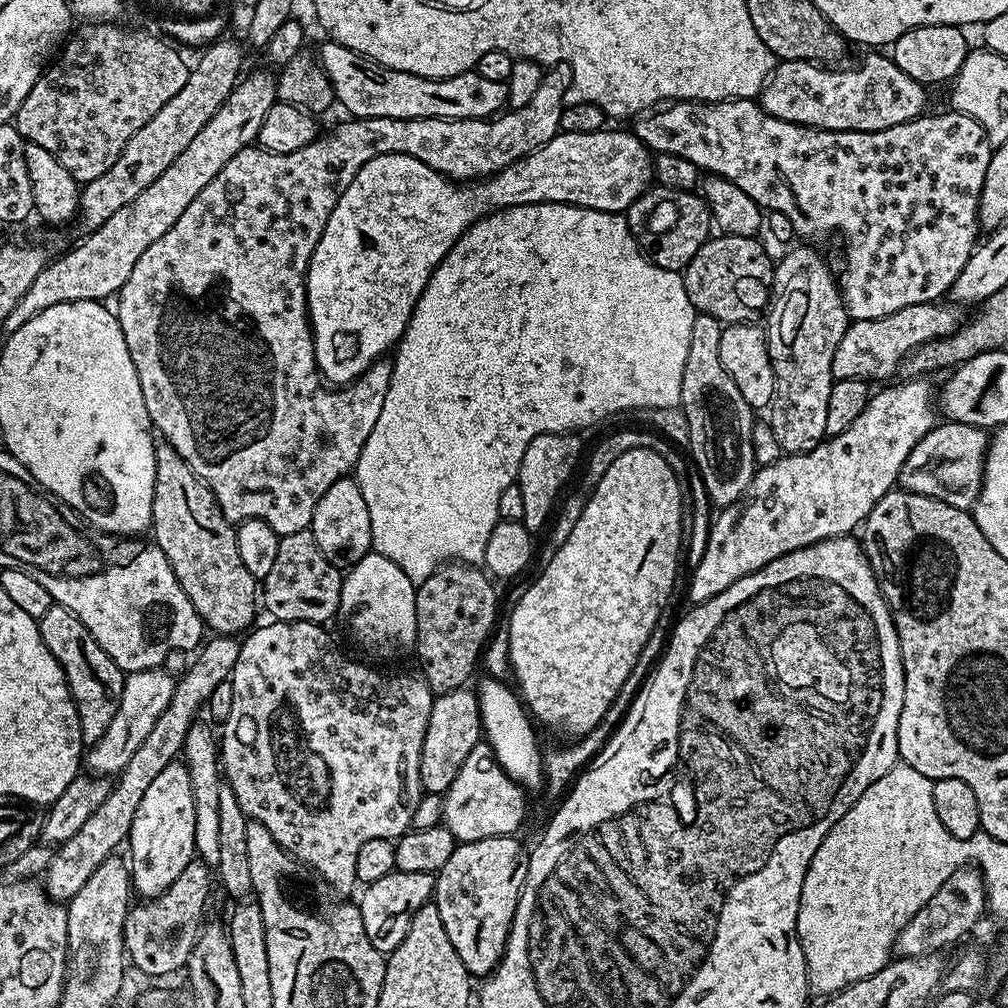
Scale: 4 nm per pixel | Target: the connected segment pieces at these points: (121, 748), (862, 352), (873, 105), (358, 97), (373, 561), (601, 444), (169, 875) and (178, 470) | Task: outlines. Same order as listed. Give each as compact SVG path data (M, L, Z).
M147 668L142 671L127 673L122 686L122 698L118 702L118 714L114 714L106 734L98 738L98 742L91 745L86 752L86 764L88 764L96 776L111 777L118 774L130 762L130 754L142 746L146 734L150 734L150 729L154 727L154 722L158 722L158 714L166 710L166 706L172 697L172 686L174 676L164 672L162 668Z
M948 302L906 306L902 310L894 310L894 314L886 318L851 321L846 334L842 334L842 342L838 342L838 350L834 350L833 381L891 381L893 379L891 376L895 377L899 373L901 362L918 346L926 342L934 342L943 336L949 336L955 328L960 327L962 317L955 312L957 309L951 303L948 303L949 305L944 303Z
M887 55L868 56L857 68L840 67L844 66L825 66L811 60L780 60L764 83L758 103L766 110L766 114L774 114L774 118L835 132L886 130L890 126L898 126L902 122L925 115L924 103L928 100L927 94L924 93L927 92L925 85L902 74L902 70L898 70L898 66Z
M325 39L318 51L321 68L336 95L338 104L356 118L442 118L443 120L471 120L485 115L484 108L491 104L507 105L508 86L482 78L475 70L451 76L445 80L422 78L367 60L362 54L342 46L337 40Z
M368 553L345 573L338 618L347 626L361 655L392 658L402 650L411 649L417 636L416 585L410 582L396 562L385 555Z
M627 430L623 432L609 431L607 435L597 442L596 449L593 450L592 457L588 460L588 465L586 465L587 460L583 465L583 468L585 467L585 482L588 483L588 486L595 486L602 478L602 474L606 474L606 470L610 470L610 462L614 462L614 458L618 458L626 450L645 448L666 453L670 466L674 470L674 478L678 478L678 486L684 498L684 529L680 535L682 547L678 554L678 569L685 577L691 578L694 570L698 570L698 562L702 562L702 554L706 554L706 542L714 519L714 505L708 498L708 491L702 482L700 473L696 471L695 467L690 466L681 449L675 446L670 447L668 439L664 436L653 432L630 432Z
M183 762L166 766L146 794L142 794L142 802L138 802L138 810L134 814L132 829L128 832L127 847L132 847L130 855L130 875L135 895L140 898L158 897L178 878L187 864L196 856L194 842L194 790L190 790L190 774Z
M163 442L156 445L156 481L150 536L162 554L166 554L174 570L174 578L178 578L182 590L186 590L186 598L190 598L194 610L198 610L205 625L215 635L235 637L247 633L253 627L256 608L258 612L258 581L250 574L250 570L246 570L238 554L233 521L224 517L212 491L198 478L198 474L194 474L194 470L190 470L190 466L186 466L178 450Z

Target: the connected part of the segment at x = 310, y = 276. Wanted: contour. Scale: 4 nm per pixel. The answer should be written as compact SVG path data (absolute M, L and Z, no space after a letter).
M605 130L594 134L566 134L559 131L554 138L550 138L550 142L546 142L530 155L523 156L518 162L498 170L492 176L485 176L483 180L471 182L450 180L438 170L426 166L424 160L414 158L405 152L382 154L370 158L370 162L366 162L366 166L362 166L362 170L358 170L358 174L354 174L354 182L350 182L350 186L346 186L346 194L342 194L342 198L338 198L338 206L334 206L334 210L326 222L326 230L322 230L322 238L318 238L318 246L314 246L314 254L310 254L308 273L304 276L306 298L308 299L308 321L312 324L312 345L316 355L316 369L320 371L321 377L329 385L343 386L351 384L372 363L381 359L385 354L391 353L399 344L404 331L408 329L410 314L414 314L414 306L418 302L418 298L422 298L422 290L428 279L434 274L434 270L442 262L442 258L446 258L446 254L454 246L454 242L458 242L461 234L472 224L477 224L483 216L489 216L492 212L499 212L500 209L509 208L515 204L569 204L579 208L624 214L642 193L648 191L653 180L653 153L649 152L648 147L628 130L624 130L624 132Z

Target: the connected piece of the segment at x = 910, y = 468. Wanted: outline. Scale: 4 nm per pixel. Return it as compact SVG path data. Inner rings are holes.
M937 423L910 450L910 458L902 462L899 487L905 492L938 498L955 508L971 509L984 481L984 456L988 453L989 439L989 433L978 426Z

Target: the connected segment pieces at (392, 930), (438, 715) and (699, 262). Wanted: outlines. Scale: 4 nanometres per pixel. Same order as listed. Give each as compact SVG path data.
M394 870L386 874L386 878L378 878L378 882L367 885L363 891L359 893L358 907L362 926L366 926L366 938L370 938L370 946L374 946L374 950L387 954L399 946L402 938L406 938L406 930L410 930L410 922L418 909L433 899L436 877L430 872L406 874Z
M465 686L453 692L439 693L432 701L430 722L424 731L422 742L422 762L420 763L420 787L425 793L445 793L458 778L458 770L462 770L462 762L466 762L466 754L481 743L479 703L476 693Z
M716 234L702 245L698 254L694 254L694 258L690 258L688 265L682 269L682 275L686 286L686 294L690 294L690 302L695 306L697 313L710 318L718 318L718 322L725 326L751 324L759 321L765 315L772 294L774 260L768 257L767 250L759 244L760 242L754 236Z

